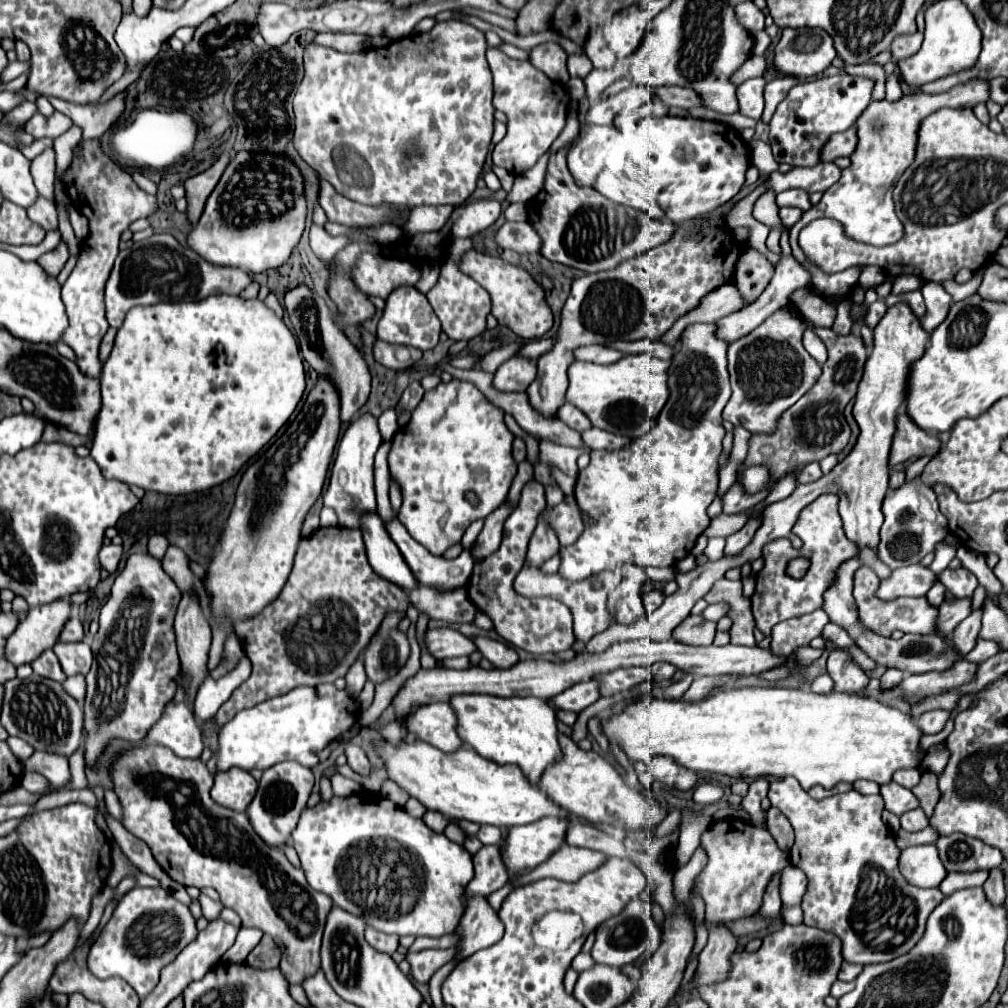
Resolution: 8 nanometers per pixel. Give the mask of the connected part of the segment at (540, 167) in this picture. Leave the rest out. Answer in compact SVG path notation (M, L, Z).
M549 150L535 163L533 169L521 173L517 179L515 179L515 185L511 189L511 193L507 193L507 201L509 203L517 203L517 201L531 201L543 187L543 181L545 181L545 171L547 171L547 159L549 159Z

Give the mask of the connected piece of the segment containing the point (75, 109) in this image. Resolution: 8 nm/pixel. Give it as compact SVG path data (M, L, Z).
M125 91L117 93L107 103L91 103L91 105L83 105L83 107L73 105L69 101L55 99L55 97L51 97L49 101L53 103L53 107L57 111L71 117L73 123L83 129L82 139L101 137L103 133L107 133L113 127L113 123L125 111Z

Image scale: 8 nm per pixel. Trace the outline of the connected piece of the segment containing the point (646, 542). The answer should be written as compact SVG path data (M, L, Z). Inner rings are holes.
M693 323L693 325L687 325L685 331L681 333L681 343L675 347L675 353L671 357L671 365L669 365L669 399L665 403L665 407L661 409L661 415L657 417L653 429L643 437L643 439L635 439L631 445L619 449L619 451L591 451L591 463L579 471L577 475L577 485L575 485L575 499L579 503L579 507L591 515L597 523L593 527L587 527L583 531L583 535L569 547L561 547L561 569L559 573L569 579L569 581L579 581L579 579L585 579L589 575L595 575L599 571L605 571L605 569L611 569L615 571L619 567L619 563L625 563L625 561L635 561L637 565L641 567L673 567L677 565L681 559L685 559L697 537L709 527L709 517L707 517L707 507L711 505L711 501L715 499L715 493L717 493L717 483L719 483L719 473L717 473L717 459L721 455L721 441L725 437L725 429L721 425L721 411L725 407L725 403L729 401L731 397L731 387L729 387L729 373L727 373L727 343L723 339L717 339L717 325L715 323Z

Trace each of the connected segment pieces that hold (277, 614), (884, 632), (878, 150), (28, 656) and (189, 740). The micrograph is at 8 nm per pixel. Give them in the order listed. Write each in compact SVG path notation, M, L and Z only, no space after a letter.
M319 527L311 537L303 537L293 561L293 571L279 597L255 617L241 619L235 635L253 663L251 677L239 685L233 695L219 707L215 721L205 725L205 745L217 753L217 733L241 709L253 707L265 699L285 695L299 685L333 683L345 677L363 647L369 643L387 611L407 611L409 603L425 611L431 619L447 623L473 623L475 605L469 601L465 587L453 593L437 593L419 587L413 593L385 583L367 561L361 531L347 527Z
M861 565L855 571L855 603L859 621L861 625L865 625L865 629L871 629L881 637L891 637L895 629L905 633L923 633L923 635L937 633L937 607L929 605L927 597L899 597L893 601L882 601L877 597L877 587L879 587L879 577L875 575L875 571Z
M969 79L957 87L951 87L945 93L927 95L923 91L915 91L911 95L901 97L895 103L889 101L873 101L857 119L857 149L851 153L851 165L843 169L841 179L823 193L821 201L813 205L803 217L789 229L789 243L797 261L807 261L799 243L799 231L811 223L813 219L829 217L843 223L845 233L857 241L883 247L893 243L893 239L903 235L901 223L893 211L893 199L887 195L893 189L893 183L903 175L903 171L911 165L915 157L915 143L917 143L917 127L923 117L941 109L941 107L975 107L977 103L989 101L989 81L987 79Z
M61 599L33 607L7 639L7 659L19 667L37 659L45 649L53 647L71 615L71 601Z
M171 703L167 705L167 709L163 711L161 719L153 725L153 729L147 735L147 743L153 741L157 745L165 745L169 747L175 755L181 757L197 757L203 751L203 739L201 739L201 729L191 713L191 709L185 703Z

